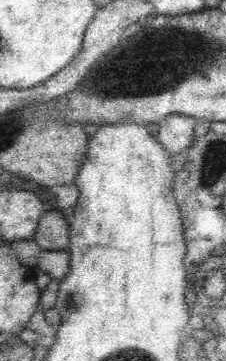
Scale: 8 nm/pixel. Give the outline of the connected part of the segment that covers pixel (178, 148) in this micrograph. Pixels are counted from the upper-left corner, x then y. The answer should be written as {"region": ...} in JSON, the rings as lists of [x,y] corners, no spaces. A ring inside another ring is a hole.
{"region":[[[168,115],[159,121],[156,139],[162,144],[168,155],[178,155],[190,149],[194,138],[196,118],[184,115]]]}

